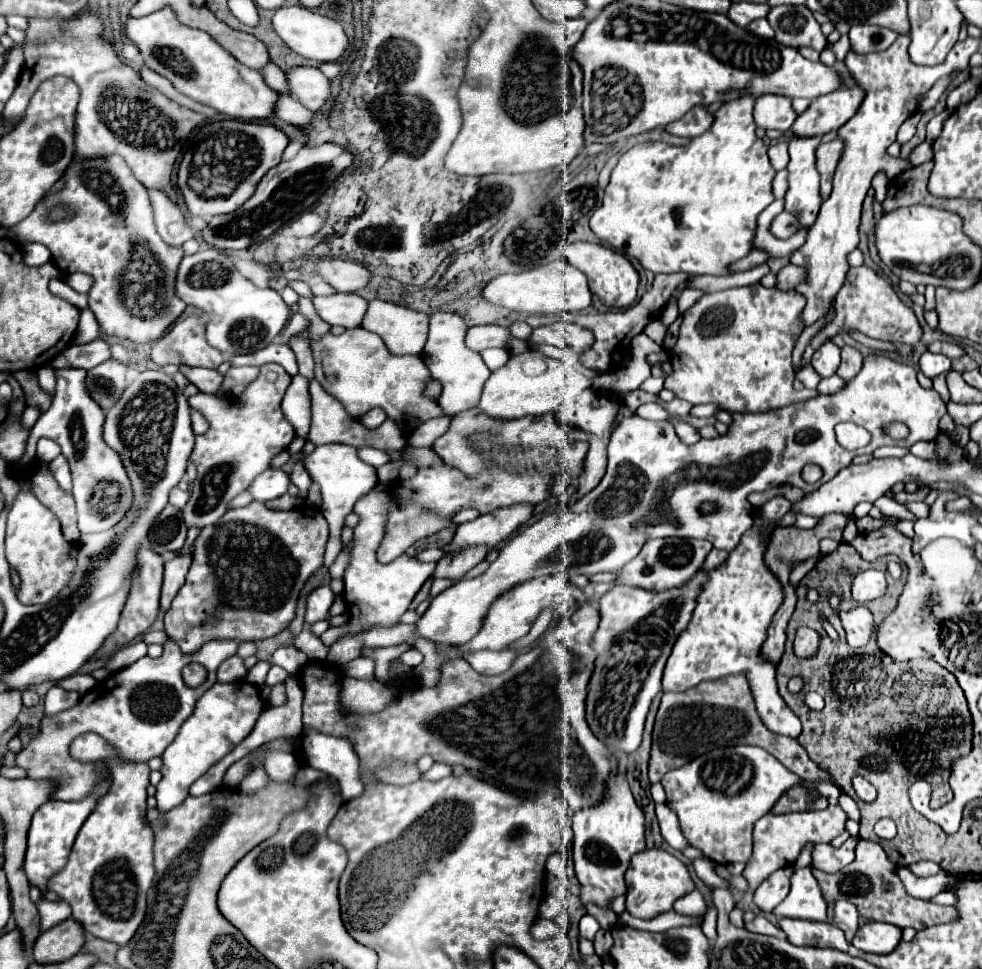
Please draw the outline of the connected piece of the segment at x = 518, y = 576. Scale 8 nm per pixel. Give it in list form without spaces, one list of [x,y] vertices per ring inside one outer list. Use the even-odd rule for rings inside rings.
[[[868,355],[868,357],[864,357],[864,367],[860,369],[860,373],[858,373],[856,377],[852,377],[850,381],[846,381],[846,385],[844,385],[838,393],[832,393],[832,395],[818,395],[818,397],[814,397],[814,399],[806,399],[806,401],[800,401],[800,403],[792,403],[792,405],[788,405],[788,407],[780,407],[780,409],[766,411],[766,413],[734,413],[734,415],[732,415],[732,417],[734,417],[734,423],[730,425],[728,435],[722,435],[722,437],[716,437],[716,439],[700,439],[700,441],[694,443],[694,445],[684,445],[684,443],[678,439],[678,435],[674,433],[674,425],[672,425],[670,421],[648,421],[648,419],[642,419],[642,417],[638,417],[638,415],[624,417],[624,419],[620,419],[618,425],[614,427],[612,437],[610,437],[610,443],[608,443],[608,469],[606,469],[604,479],[602,479],[588,495],[584,495],[580,501],[576,501],[568,511],[564,511],[564,513],[554,513],[554,515],[546,515],[546,517],[542,517],[540,521],[536,521],[534,525],[526,527],[522,533],[514,535],[514,537],[500,549],[498,559],[496,559],[494,563],[490,563],[490,567],[486,569],[486,573],[482,573],[482,575],[478,575],[478,577],[474,577],[474,579],[462,579],[462,581],[450,585],[450,587],[448,587],[446,591],[442,591],[438,597],[434,597],[434,599],[430,601],[430,607],[426,609],[426,613],[414,623],[414,627],[416,627],[414,633],[416,633],[416,637],[428,639],[428,641],[432,641],[432,643],[436,643],[436,645],[448,645],[448,647],[464,645],[464,643],[468,643],[468,641],[482,629],[482,623],[484,623],[484,619],[486,619],[486,615],[488,615],[490,605],[492,605],[500,595],[504,595],[506,591],[510,591],[512,587],[516,587],[516,585],[520,585],[520,583],[524,583],[524,581],[528,581],[528,579],[546,577],[546,575],[554,575],[554,573],[564,573],[564,575],[594,575],[594,573],[616,573],[616,571],[620,571],[622,565],[626,565],[628,561],[632,561],[632,559],[638,555],[642,543],[650,537],[650,523],[652,523],[652,537],[694,537],[694,539],[708,539],[716,549],[722,549],[722,551],[728,551],[728,553],[730,553],[730,551],[736,549],[736,545],[740,543],[742,533],[750,527],[750,521],[752,521],[752,505],[750,505],[748,499],[746,499],[748,493],[752,493],[752,491],[766,491],[766,489],[770,489],[770,487],[778,487],[778,485],[786,485],[786,483],[788,483],[788,485],[794,485],[794,487],[798,487],[798,489],[802,489],[804,493],[812,493],[812,491],[816,491],[822,483],[830,481],[840,469],[848,467],[848,465],[852,463],[852,457],[856,457],[856,455],[872,453],[876,447],[882,447],[882,445],[910,447],[912,443],[916,443],[916,441],[920,441],[920,439],[922,439],[922,441],[936,441],[936,439],[938,439],[938,433],[940,433],[938,421],[940,421],[942,413],[944,413],[944,405],[946,405],[946,403],[942,401],[942,397],[940,397],[936,391],[926,391],[926,389],[922,389],[922,387],[918,385],[916,371],[914,371],[912,365],[906,365],[906,363],[888,359],[888,357],[884,357],[884,355]],[[842,421],[852,421],[852,423],[864,427],[864,429],[872,435],[870,445],[866,445],[866,447],[862,447],[862,449],[856,449],[856,451],[846,451],[846,449],[836,441],[836,435],[834,435],[836,423],[842,423]],[[890,423],[904,423],[904,425],[910,429],[908,437],[896,441],[896,439],[892,439],[890,435],[886,435],[882,427],[884,427],[884,425],[890,425]],[[806,463],[816,463],[816,465],[820,465],[822,471],[824,471],[824,477],[822,477],[818,483],[814,483],[814,485],[804,483],[802,477],[800,477],[802,467],[804,467]],[[706,501],[716,503],[720,509],[718,509],[716,513],[712,513],[712,515],[702,515],[702,513],[698,513],[698,505],[702,505],[702,503],[706,503]]]

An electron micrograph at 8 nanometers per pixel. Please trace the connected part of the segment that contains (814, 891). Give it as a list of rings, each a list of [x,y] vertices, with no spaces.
[[[810,867],[796,869],[788,897],[774,909],[776,917],[796,917],[810,921],[826,921],[826,901]]]

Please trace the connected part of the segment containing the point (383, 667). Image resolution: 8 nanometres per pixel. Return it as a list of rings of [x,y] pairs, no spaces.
[[[406,643],[402,645],[396,645],[396,647],[378,647],[378,649],[370,649],[370,647],[364,647],[360,651],[362,657],[370,657],[374,659],[376,663],[376,677],[382,679],[384,683],[388,683],[388,667],[390,667],[390,661],[398,659],[404,651],[408,651],[410,647]]]

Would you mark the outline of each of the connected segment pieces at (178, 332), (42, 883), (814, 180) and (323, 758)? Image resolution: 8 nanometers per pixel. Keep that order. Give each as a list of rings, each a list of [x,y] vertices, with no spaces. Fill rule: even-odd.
[[[186,317],[176,321],[170,331],[154,343],[150,357],[160,367],[174,363],[188,367],[210,365],[208,369],[216,369],[226,359],[224,353],[210,347],[204,339],[204,321],[200,317]]]
[[[102,781],[92,791],[92,795],[88,795],[82,801],[76,801],[76,803],[74,801],[70,801],[70,803],[68,801],[48,801],[34,813],[30,829],[28,829],[28,843],[26,843],[22,871],[28,879],[28,883],[38,887],[42,895],[48,891],[50,877],[54,877],[58,871],[62,871],[64,865],[68,863],[68,855],[70,855],[72,843],[76,839],[76,833],[82,827],[82,821],[86,821],[86,817],[90,815],[90,809],[94,809],[94,797],[98,797],[98,793],[102,793],[102,789],[106,789],[106,785],[110,785],[110,781]]]
[[[796,137],[790,139],[790,163],[788,163],[788,193],[786,211],[798,213],[802,227],[812,225],[818,217],[820,197],[820,173],[816,169],[816,147],[822,137]]]
[[[304,725],[302,729],[302,749],[306,763],[314,769],[320,769],[336,777],[344,801],[354,799],[362,793],[362,773],[360,759],[354,751],[354,745],[346,737],[332,737]]]

